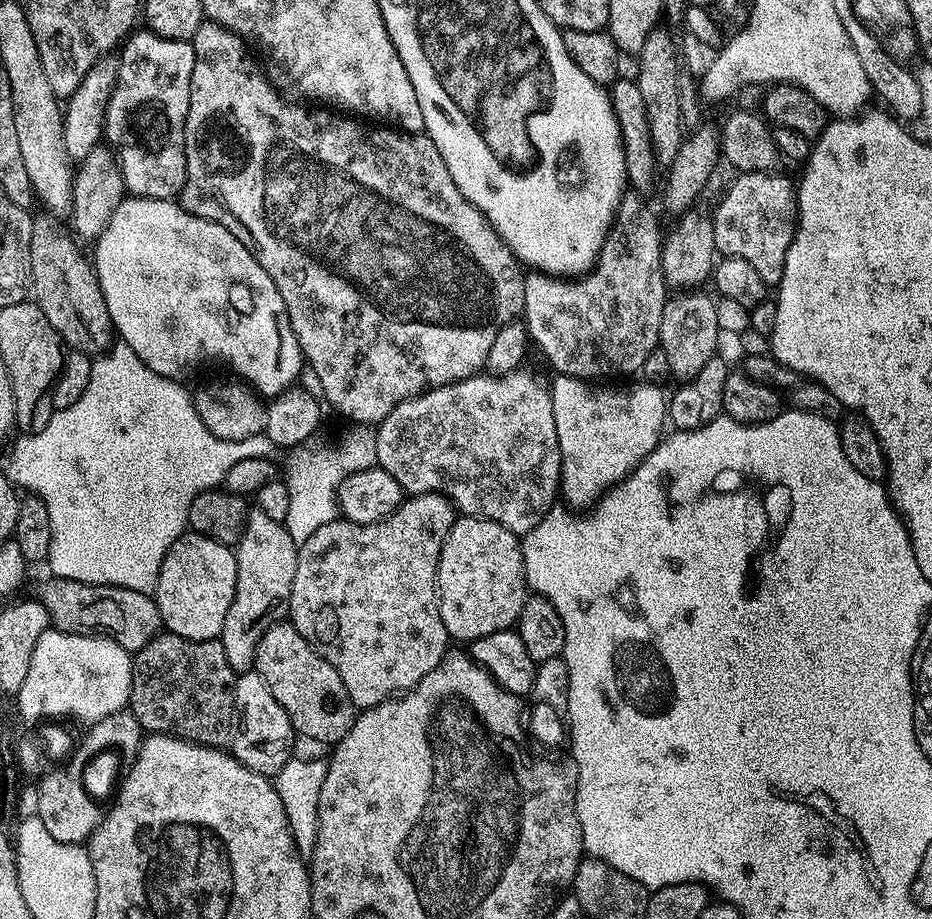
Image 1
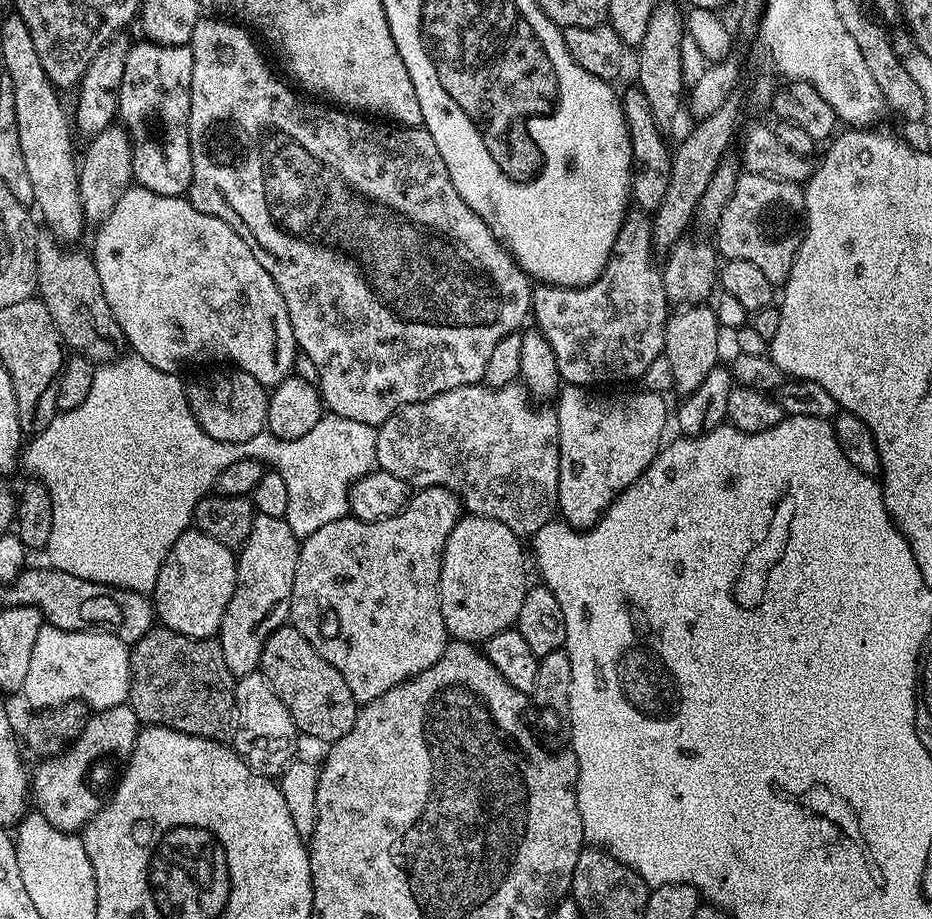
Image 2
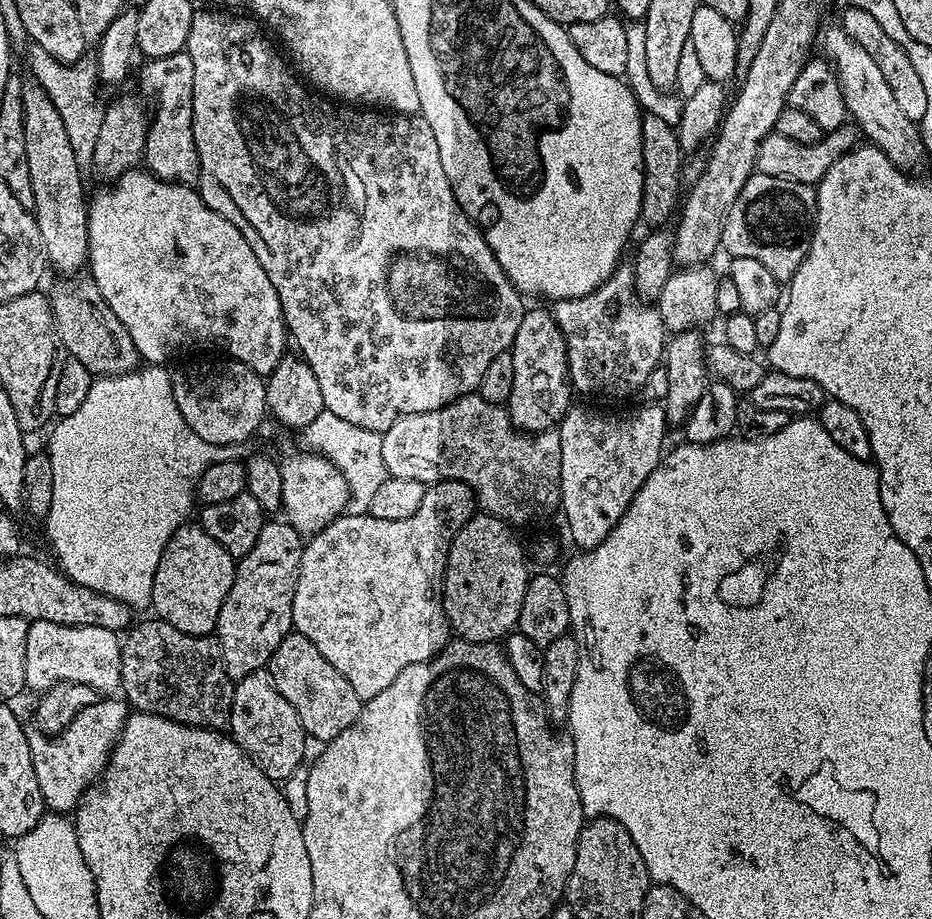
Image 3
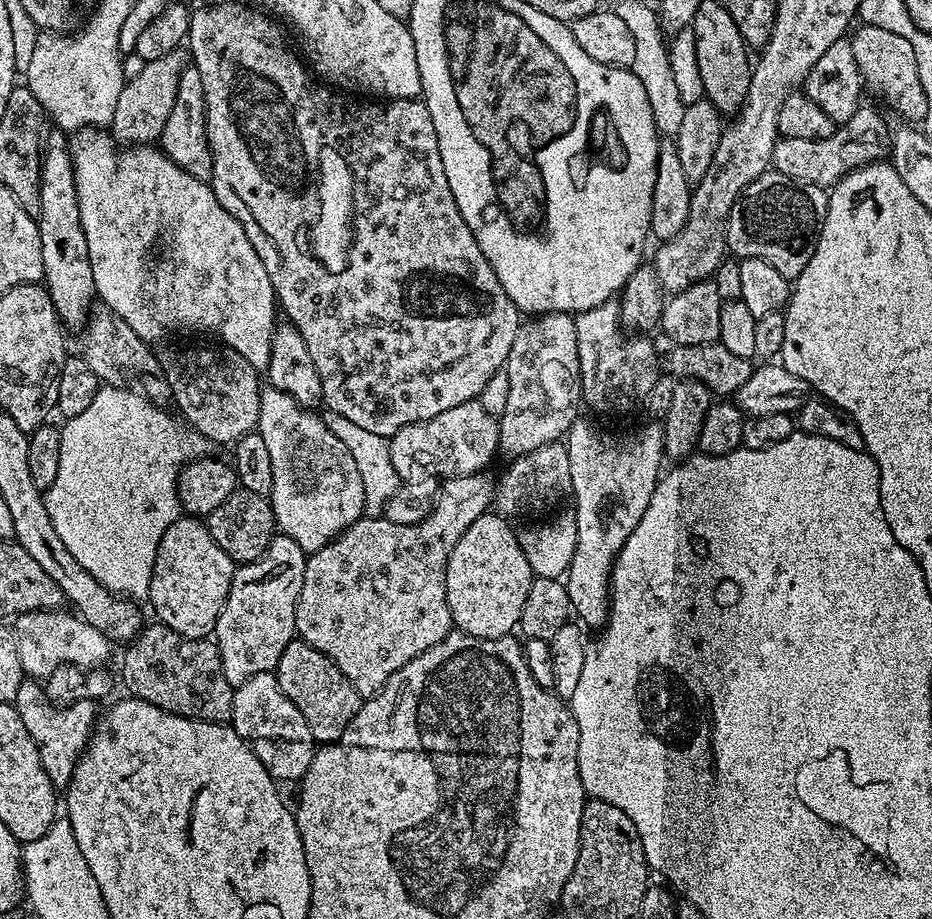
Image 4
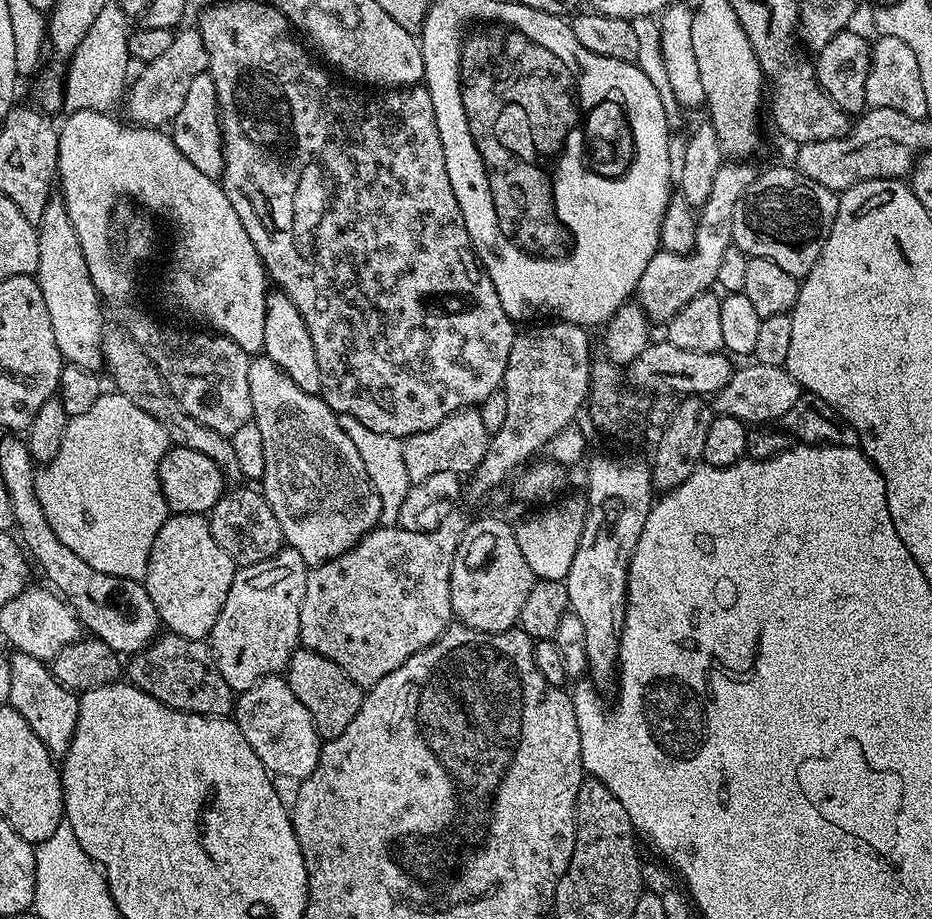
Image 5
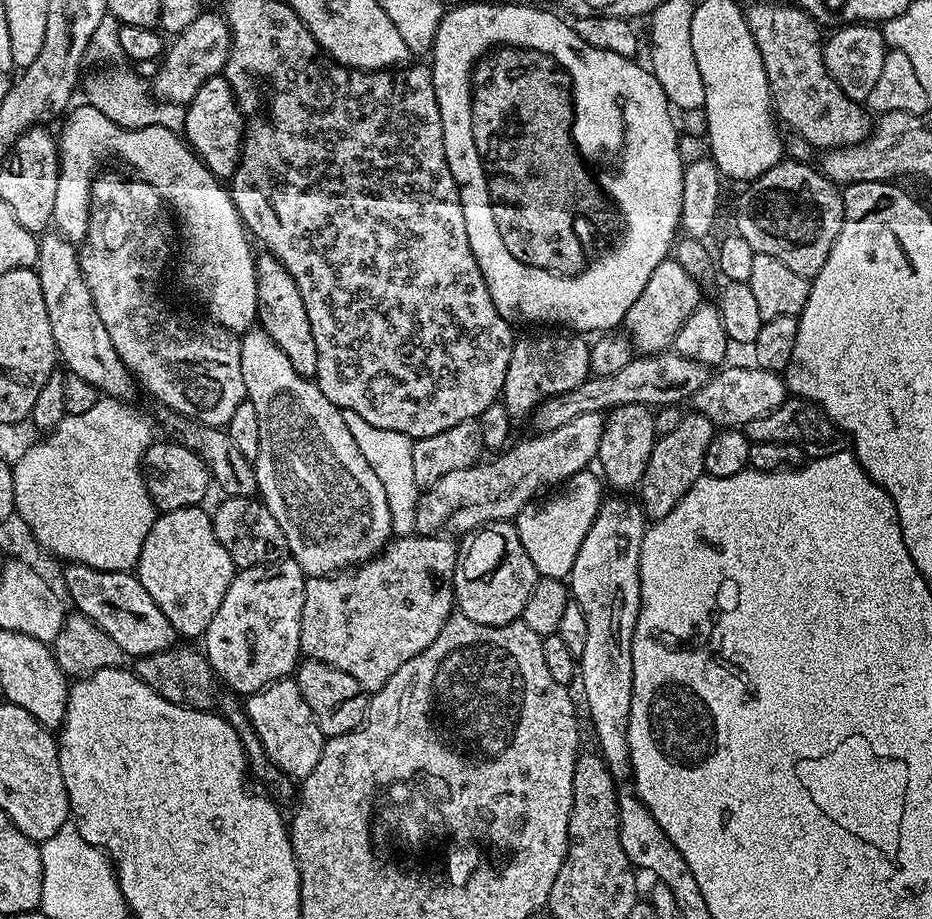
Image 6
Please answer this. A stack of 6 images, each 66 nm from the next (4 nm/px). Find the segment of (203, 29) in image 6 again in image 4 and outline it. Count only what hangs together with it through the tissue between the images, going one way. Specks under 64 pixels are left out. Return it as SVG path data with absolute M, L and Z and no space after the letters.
M184 50L166 54L166 58L141 63L140 69L125 79L124 89L118 97L110 125L112 139L124 146L148 146L159 141L166 126L166 118L170 118L176 105L180 75L189 64L189 53Z

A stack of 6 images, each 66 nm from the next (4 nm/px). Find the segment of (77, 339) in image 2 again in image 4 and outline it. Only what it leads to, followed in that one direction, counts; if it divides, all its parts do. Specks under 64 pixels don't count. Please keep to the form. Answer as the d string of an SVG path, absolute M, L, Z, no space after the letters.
M99 302L93 303L82 335L81 355L105 387L140 389L153 404L163 408L168 406L168 402L171 403L173 395L163 361L152 352L153 347L147 341L142 340L122 318L114 314L114 310Z

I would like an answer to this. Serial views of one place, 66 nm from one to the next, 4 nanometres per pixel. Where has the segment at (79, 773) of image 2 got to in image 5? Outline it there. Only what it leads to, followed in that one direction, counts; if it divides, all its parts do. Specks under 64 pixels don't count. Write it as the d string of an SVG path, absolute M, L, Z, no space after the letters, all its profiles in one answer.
M13 651L10 656L10 698L8 704L26 722L30 722L30 730L42 738L53 757L63 757L74 738L74 726L78 718L80 701L75 691L69 691L52 675L51 667L45 661L30 658L30 654Z

